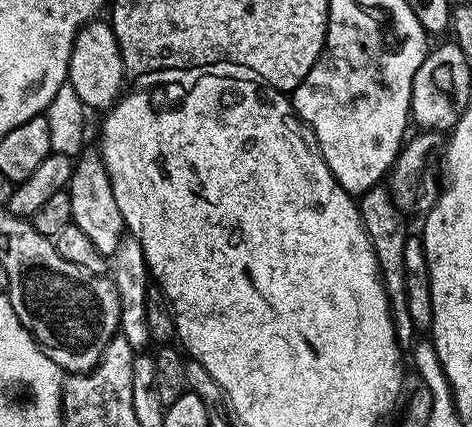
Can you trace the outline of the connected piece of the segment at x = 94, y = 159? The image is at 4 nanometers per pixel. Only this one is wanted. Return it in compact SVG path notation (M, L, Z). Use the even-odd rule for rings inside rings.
M86 148L74 160L73 174L67 192L71 199L72 224L82 229L87 239L91 239L93 246L105 258L112 258L127 230L123 215L119 211L119 203L115 203L115 191L111 191L111 179L107 175L107 167L96 148Z

